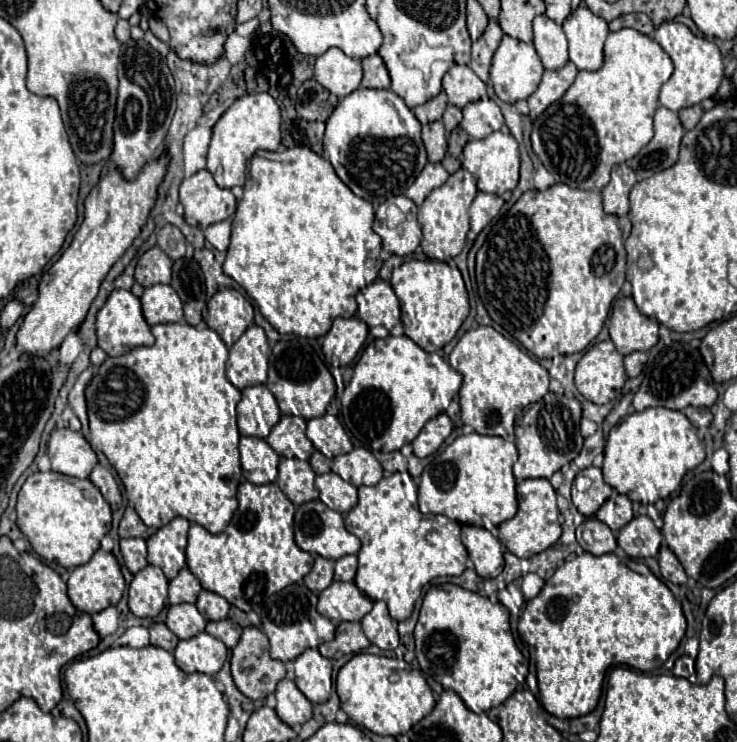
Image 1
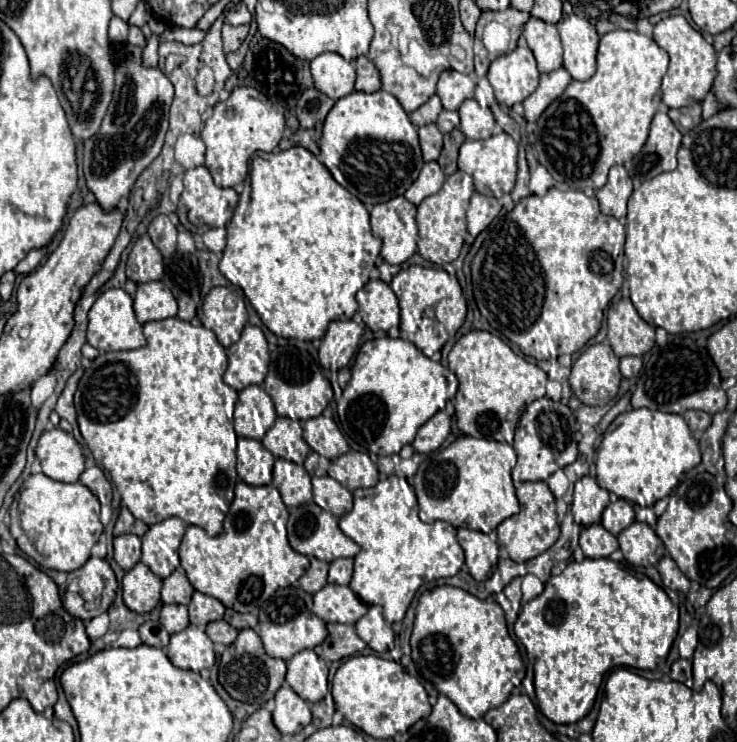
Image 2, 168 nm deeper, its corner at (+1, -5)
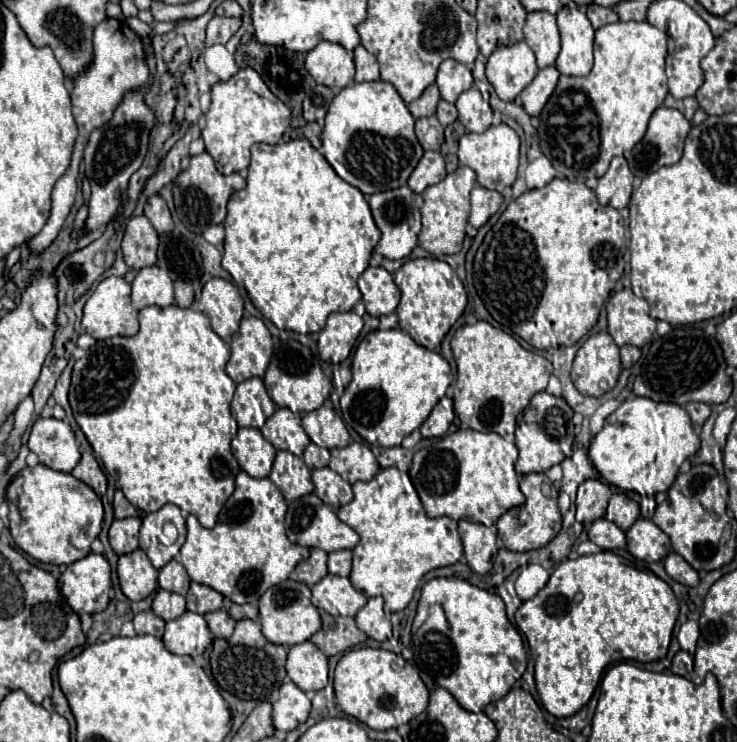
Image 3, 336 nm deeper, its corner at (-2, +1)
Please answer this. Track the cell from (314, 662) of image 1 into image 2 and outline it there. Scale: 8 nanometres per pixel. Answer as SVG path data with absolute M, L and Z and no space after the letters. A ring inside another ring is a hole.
M302 650L288 660L286 682L306 702L320 702L328 692L328 666L314 650Z

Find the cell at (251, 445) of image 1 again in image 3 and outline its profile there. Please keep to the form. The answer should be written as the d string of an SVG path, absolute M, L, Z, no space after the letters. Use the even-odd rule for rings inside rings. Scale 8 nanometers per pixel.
M241 428L231 442L231 450L239 466L253 478L269 476L277 454L257 428Z

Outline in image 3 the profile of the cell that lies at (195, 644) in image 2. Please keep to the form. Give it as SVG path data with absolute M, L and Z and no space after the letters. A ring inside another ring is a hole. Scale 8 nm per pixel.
M187 610L183 616L167 622L163 644L173 654L195 658L213 644L213 636L203 616Z

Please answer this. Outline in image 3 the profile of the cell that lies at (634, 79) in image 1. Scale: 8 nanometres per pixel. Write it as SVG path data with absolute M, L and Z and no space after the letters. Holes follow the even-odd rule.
M615 22L595 32L595 66L589 76L561 76L539 114L541 152L561 176L601 178L613 156L633 148L647 130L651 114L667 96L667 34L649 22Z

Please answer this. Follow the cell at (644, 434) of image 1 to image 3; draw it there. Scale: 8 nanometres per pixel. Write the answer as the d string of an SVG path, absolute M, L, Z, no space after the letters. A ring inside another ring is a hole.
M637 396L625 400L605 420L603 430L591 440L589 458L605 482L641 496L655 496L657 492L669 490L683 460L693 456L699 446L699 436L679 404L653 402L651 398Z

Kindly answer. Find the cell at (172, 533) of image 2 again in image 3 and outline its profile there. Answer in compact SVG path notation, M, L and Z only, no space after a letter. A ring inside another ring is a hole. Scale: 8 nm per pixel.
M165 504L159 512L147 514L139 532L139 548L159 570L179 554L186 540L186 520L175 504Z

